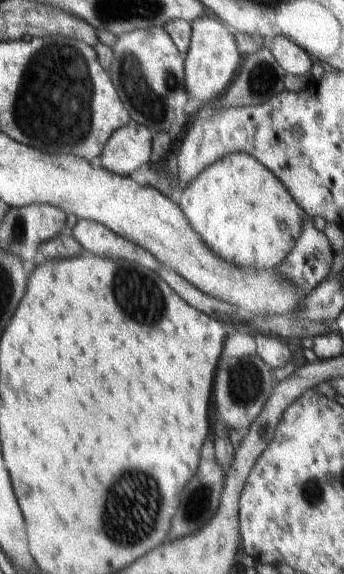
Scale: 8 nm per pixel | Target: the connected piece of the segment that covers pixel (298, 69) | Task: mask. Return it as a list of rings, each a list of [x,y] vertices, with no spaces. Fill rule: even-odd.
[[[277,36],[268,40],[267,48],[286,74],[303,76],[309,74],[313,67],[313,59],[309,54],[287,37]]]

